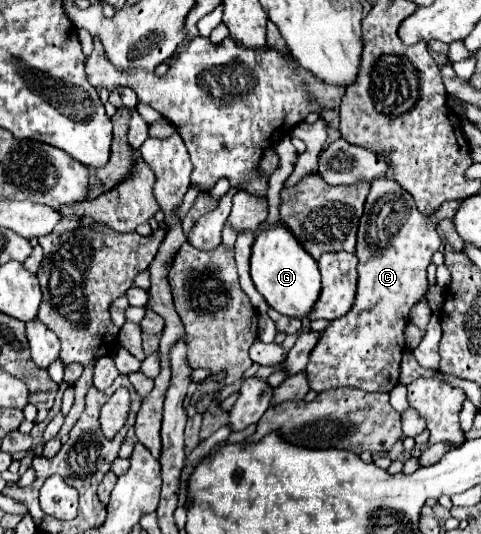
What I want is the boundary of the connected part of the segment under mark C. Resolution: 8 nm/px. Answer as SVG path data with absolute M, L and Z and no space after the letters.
M378 176L372 180L358 228L358 292L352 310L332 320L320 334L308 366L308 386L322 392L336 386L360 388L366 392L392 392L400 378L400 358L404 352L404 328L410 308L428 292L426 266L442 240L436 226L442 218L452 218L460 202L444 202L434 218L424 218L412 196L392 180Z

